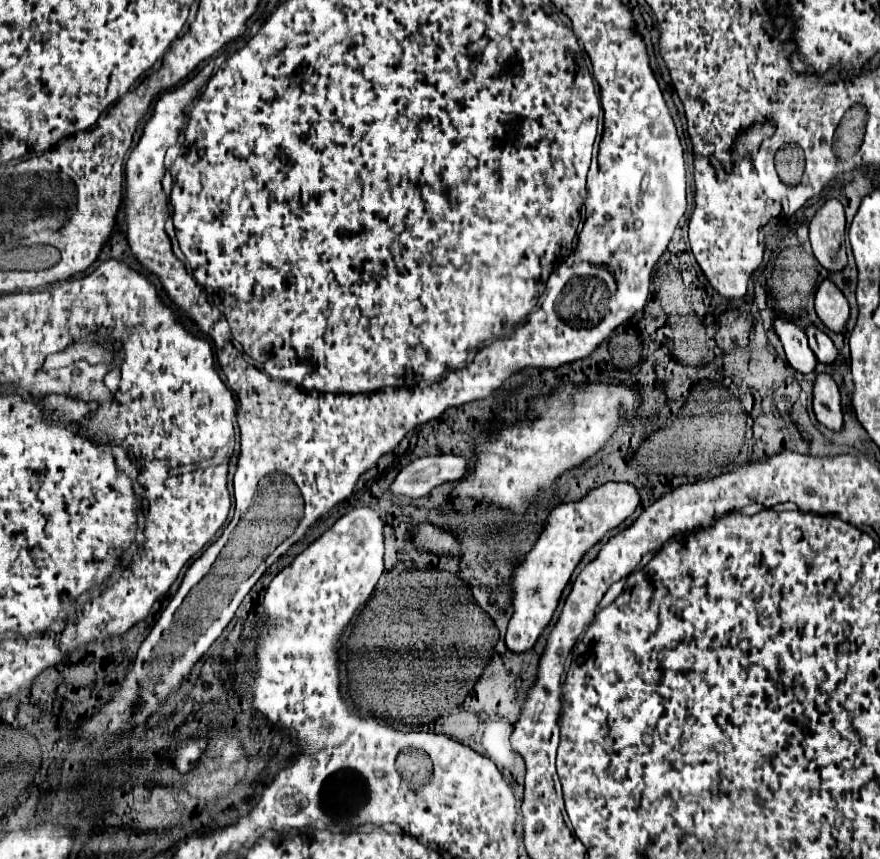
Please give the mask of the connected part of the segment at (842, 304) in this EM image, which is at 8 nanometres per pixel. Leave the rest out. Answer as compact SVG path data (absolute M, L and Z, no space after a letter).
M823 280L819 284L815 292L815 312L831 332L843 332L849 320L849 302L831 280Z

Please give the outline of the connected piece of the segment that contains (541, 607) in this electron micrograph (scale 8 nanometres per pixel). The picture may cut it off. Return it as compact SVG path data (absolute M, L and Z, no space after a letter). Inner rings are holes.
M607 482L577 502L559 504L535 542L533 550L523 558L521 566L513 572L513 616L509 620L509 628L505 634L507 648L515 654L523 654L531 650L547 624L553 618L553 612L559 604L561 592L569 582L579 560L595 546L611 528L617 528L635 508L641 504L639 490L629 482Z

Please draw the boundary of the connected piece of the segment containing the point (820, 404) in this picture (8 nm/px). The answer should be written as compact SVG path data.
M821 374L815 380L813 388L813 412L825 428L833 432L843 430L843 412L841 412L841 400L839 400L839 388L833 382L831 376Z

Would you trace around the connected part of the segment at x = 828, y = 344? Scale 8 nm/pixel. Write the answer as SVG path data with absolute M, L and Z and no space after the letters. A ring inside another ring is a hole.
M809 326L807 328L807 336L809 336L809 348L813 350L813 354L815 354L815 358L821 362L821 364L833 364L835 360L837 360L837 356L839 356L839 350L835 348L835 344L833 344L833 340L825 334L825 332L821 332L819 328L815 328L815 326Z

